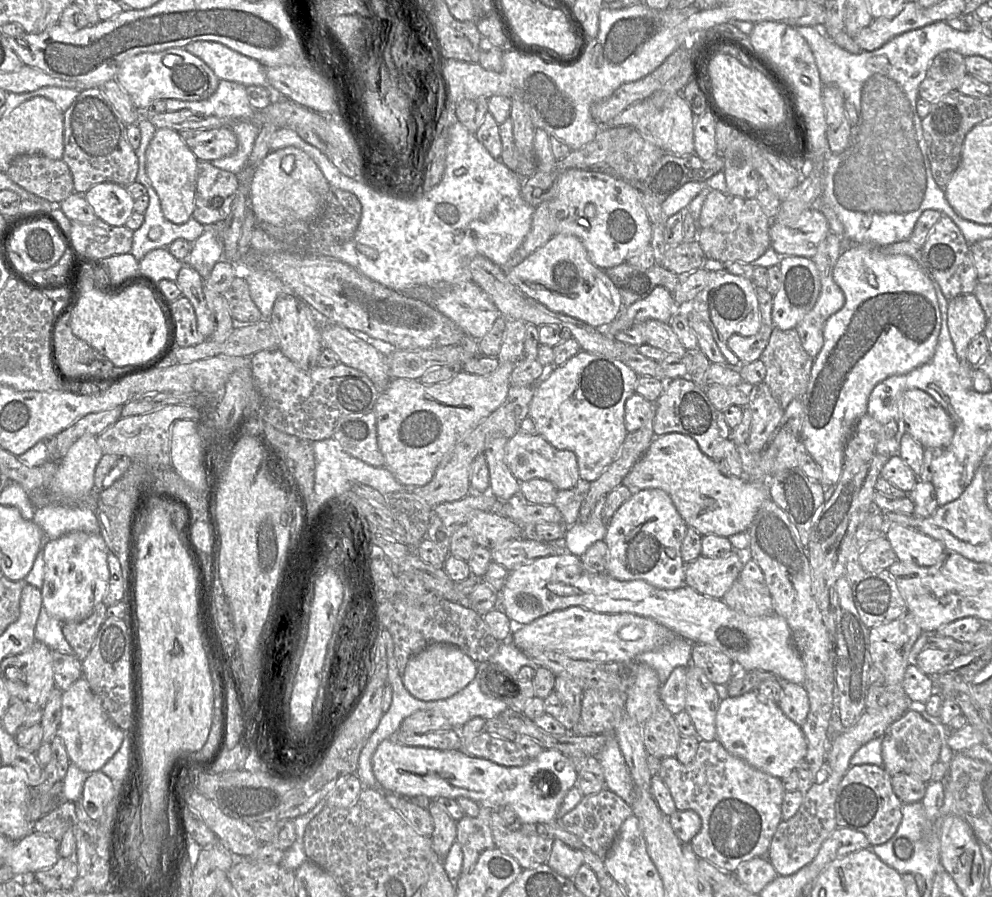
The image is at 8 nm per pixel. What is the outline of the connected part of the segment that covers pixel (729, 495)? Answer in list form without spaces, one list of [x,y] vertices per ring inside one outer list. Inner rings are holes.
[[[680,433],[655,437],[647,452],[629,470],[622,484],[631,490],[663,490],[670,496],[687,526],[702,536],[728,538],[747,531],[759,507],[768,499],[768,481],[722,474],[693,438]]]

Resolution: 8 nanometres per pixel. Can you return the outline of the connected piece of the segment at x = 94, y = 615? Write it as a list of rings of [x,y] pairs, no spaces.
[[[99,603],[89,617],[79,622],[62,622],[62,632],[73,650],[73,654],[83,661],[94,643],[95,637],[107,618],[107,607]]]

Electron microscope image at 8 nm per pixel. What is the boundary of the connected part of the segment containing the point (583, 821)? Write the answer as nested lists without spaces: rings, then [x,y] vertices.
[[[604,789],[595,794],[583,796],[578,805],[563,815],[559,823],[568,832],[575,835],[592,853],[604,858],[614,843],[623,822],[633,815],[630,804],[617,794]]]

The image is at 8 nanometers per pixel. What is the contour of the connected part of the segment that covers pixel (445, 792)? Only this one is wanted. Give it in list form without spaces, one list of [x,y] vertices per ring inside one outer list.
[[[383,740],[372,756],[372,771],[381,789],[405,798],[426,796],[429,799],[460,797],[471,799],[491,810],[510,806],[522,824],[557,821],[558,810],[578,780],[571,759],[558,750],[543,749],[535,758],[520,767],[506,767],[477,758],[462,750],[414,747]]]

